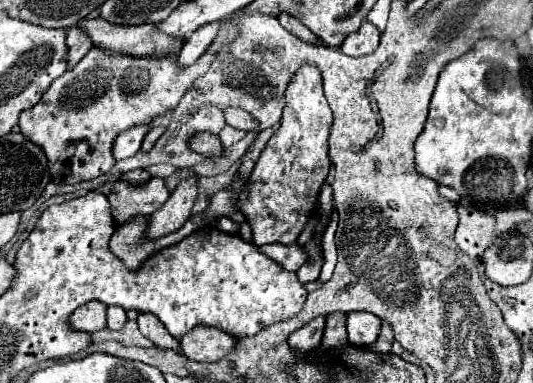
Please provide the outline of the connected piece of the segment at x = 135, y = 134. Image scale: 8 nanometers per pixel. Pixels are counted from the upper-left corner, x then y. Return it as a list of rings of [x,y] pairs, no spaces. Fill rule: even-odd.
[[[139,124],[133,128],[127,128],[125,132],[121,132],[115,142],[113,142],[113,158],[115,160],[123,160],[123,158],[131,158],[139,152],[141,142],[145,138],[145,134],[149,132],[151,124]]]

